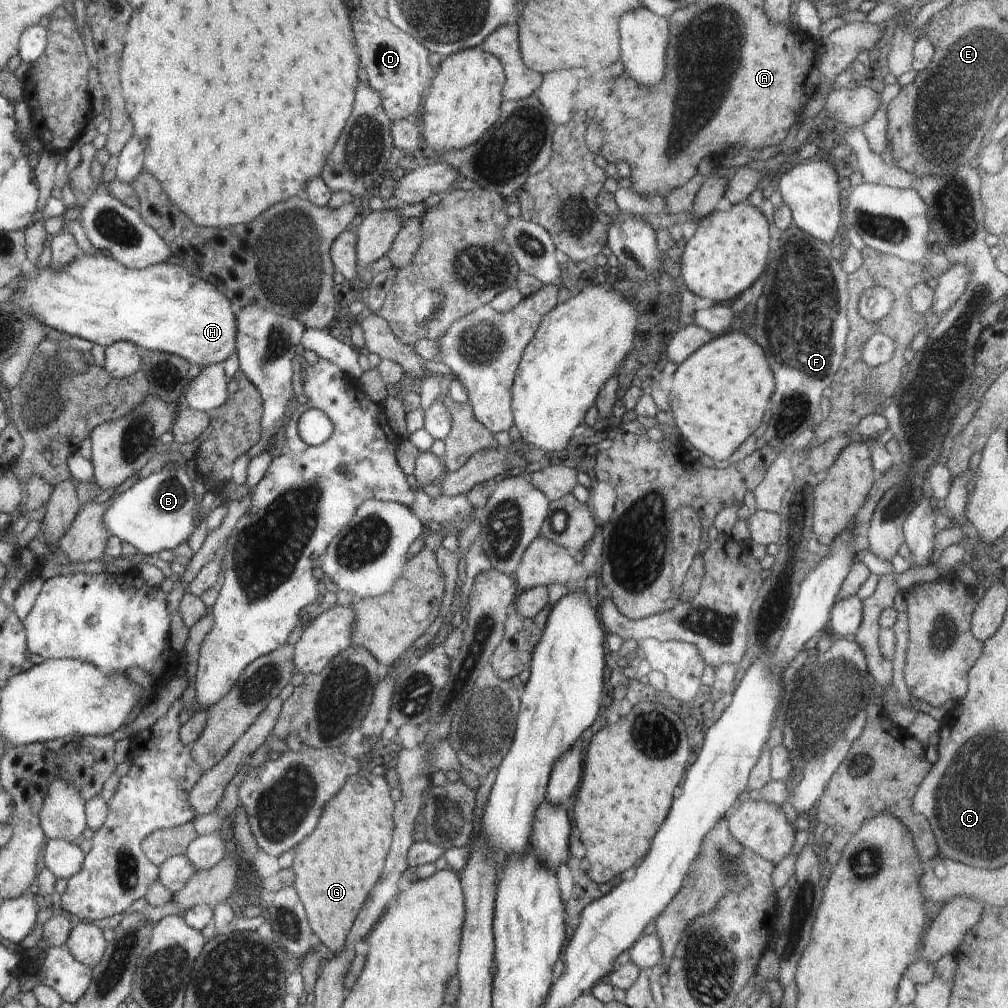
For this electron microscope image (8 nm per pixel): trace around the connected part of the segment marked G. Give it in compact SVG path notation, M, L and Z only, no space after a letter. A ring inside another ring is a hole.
M359 769L358 774L347 778L344 783L344 794L328 806L328 814L324 814L324 822L320 822L320 830L310 834L295 846L295 854L291 865L295 874L293 887L302 901L310 928L318 938L335 954L344 948L344 940L350 932L352 922L358 910L366 902L372 892L372 886L378 882L382 868L392 842L395 801L390 797L390 786L387 780L374 775L366 769Z

